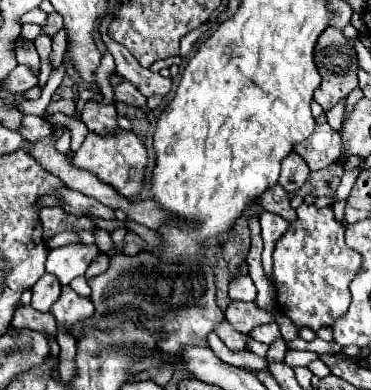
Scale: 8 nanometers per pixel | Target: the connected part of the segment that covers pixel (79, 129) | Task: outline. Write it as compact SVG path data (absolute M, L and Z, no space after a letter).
M64 113L47 115L46 120L51 123L53 129L57 126L57 122L58 125L64 125L66 129L70 129L70 135L72 135L72 151L78 151L78 149L80 149L82 141L84 141L84 139L86 139L86 135L88 135L88 127L86 127L82 121L72 119L72 117L64 115Z

